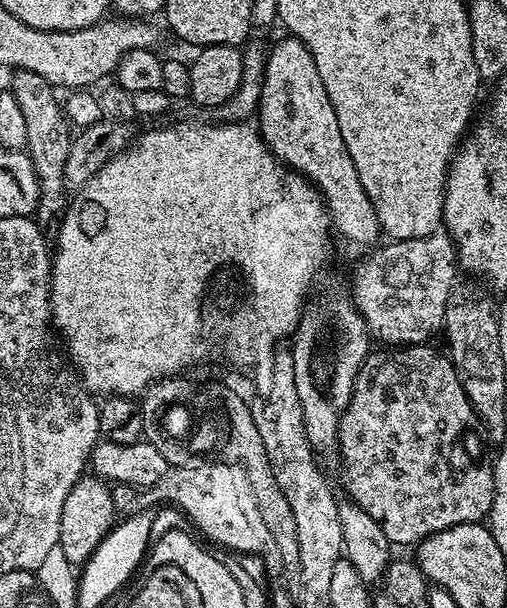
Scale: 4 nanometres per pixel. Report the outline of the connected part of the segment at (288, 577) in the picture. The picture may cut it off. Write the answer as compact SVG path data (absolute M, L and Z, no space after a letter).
M231 395L220 415L215 415L212 422L200 424L188 442L196 452L220 451L223 461L241 466L248 476L248 484L252 484L252 492L256 496L256 504L264 524L268 524L268 536L272 536L273 551L282 550L282 562L286 562L286 573L282 586L293 587L296 582L295 569L299 564L300 544L296 540L296 520L292 517L292 508L288 508L288 500L284 500L284 492L280 492L280 484L276 484L276 476L272 476L272 468L266 456L262 438L255 424L255 413L252 406L240 396Z

